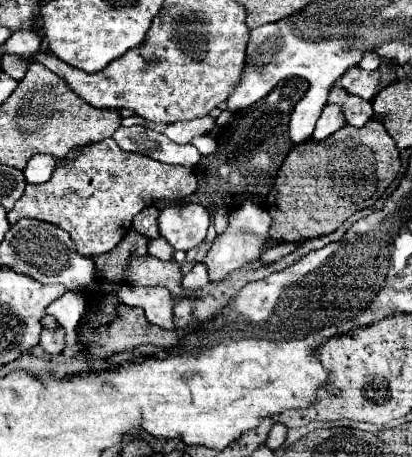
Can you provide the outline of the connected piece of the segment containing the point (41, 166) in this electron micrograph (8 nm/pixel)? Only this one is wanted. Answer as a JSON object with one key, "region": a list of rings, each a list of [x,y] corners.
{"region":[[[51,155],[31,157],[25,171],[23,171],[27,183],[45,183],[45,181],[49,181],[55,165],[57,165],[57,159],[53,159]]]}

